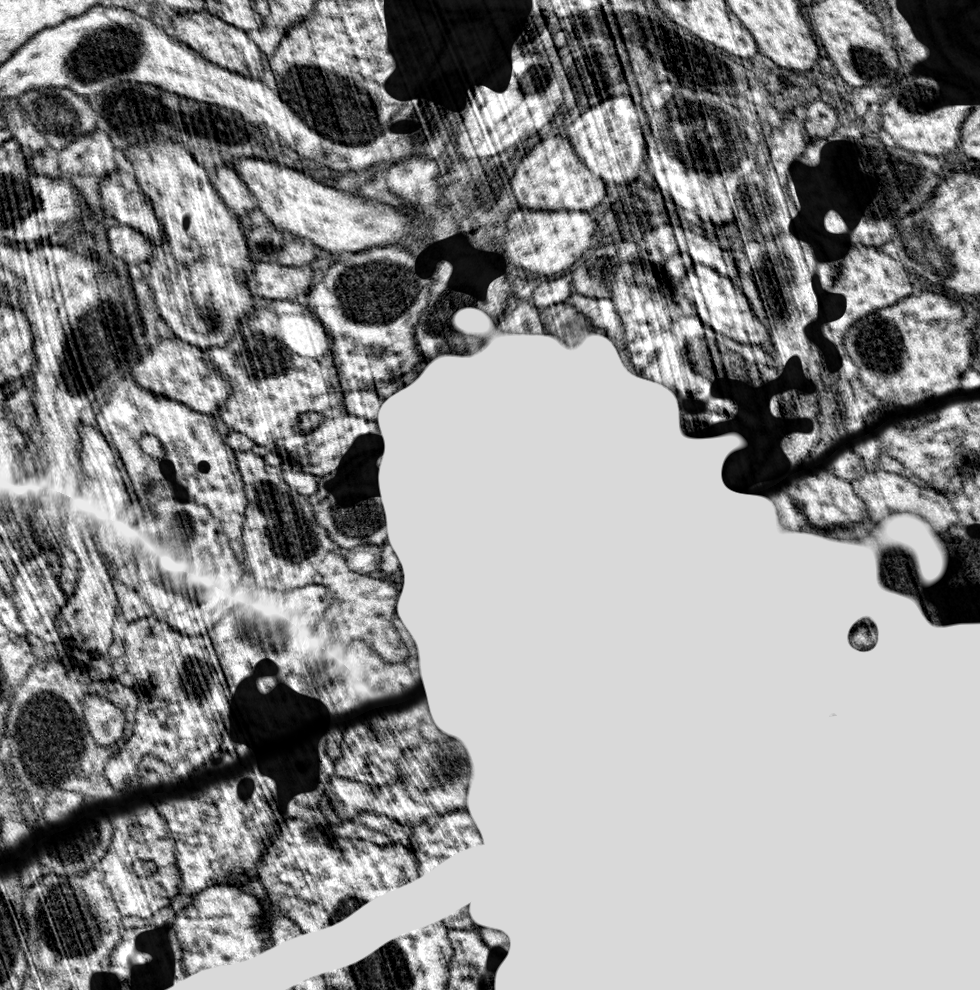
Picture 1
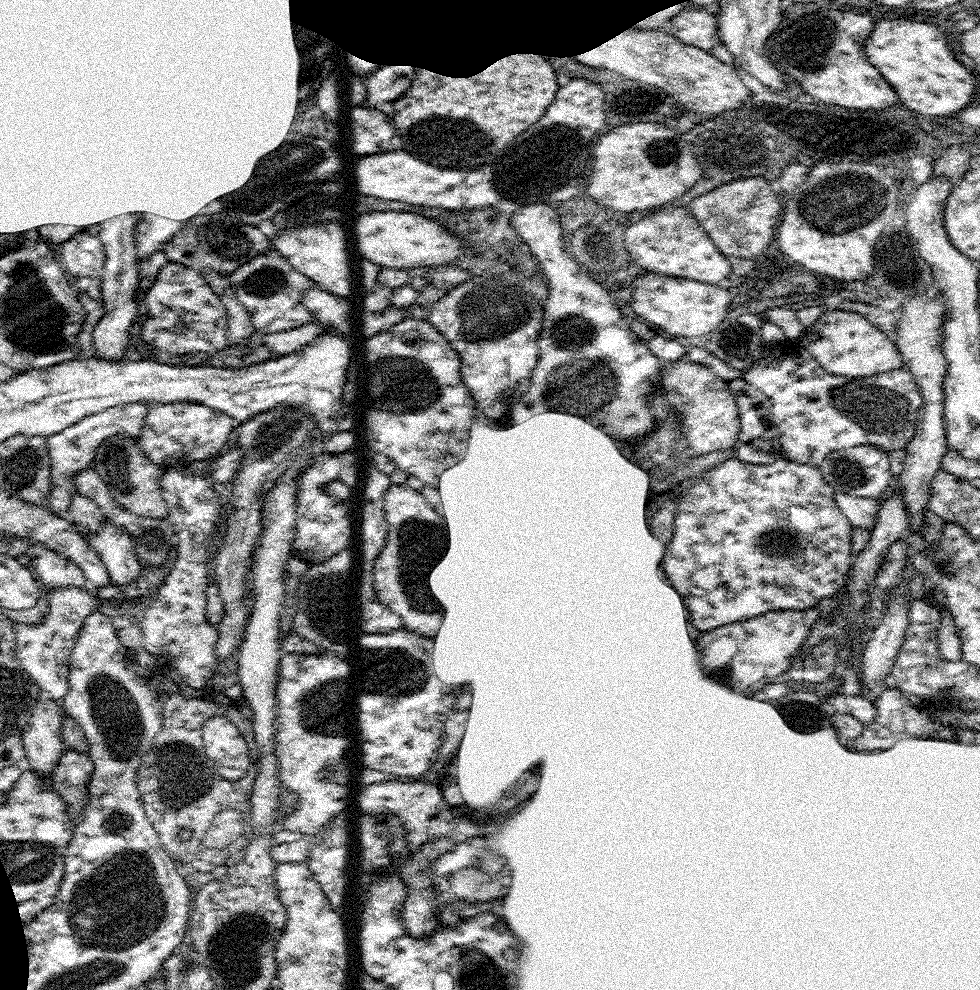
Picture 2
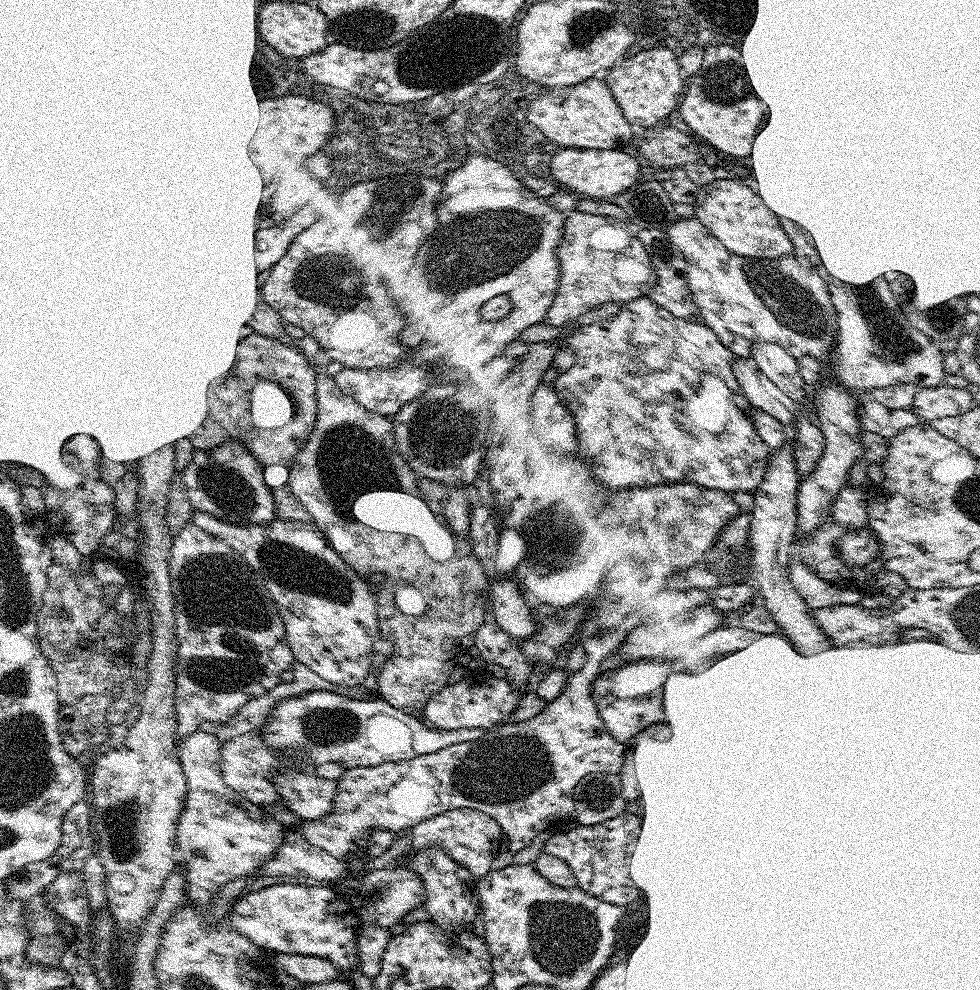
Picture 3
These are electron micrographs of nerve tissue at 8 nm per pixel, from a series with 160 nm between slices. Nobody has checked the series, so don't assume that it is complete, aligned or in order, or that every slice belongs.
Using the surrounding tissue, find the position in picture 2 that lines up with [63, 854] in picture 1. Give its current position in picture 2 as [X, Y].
[232, 948]

